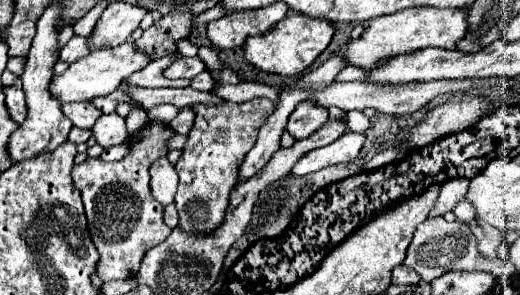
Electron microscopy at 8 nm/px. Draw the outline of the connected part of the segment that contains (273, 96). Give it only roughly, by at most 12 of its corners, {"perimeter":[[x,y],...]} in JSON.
{"perimeter":[[246,84],[246,88],[220,86],[216,94],[230,102],[246,102],[266,96],[276,104],[280,92],[262,86]]}

